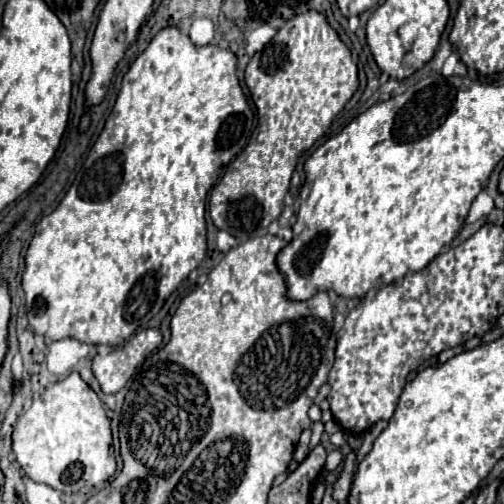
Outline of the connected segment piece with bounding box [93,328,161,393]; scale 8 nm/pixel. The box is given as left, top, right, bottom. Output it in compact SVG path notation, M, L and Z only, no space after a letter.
M156 328L136 332L123 347L107 355L93 357L93 373L101 383L103 393L117 393L135 373L135 367L155 349L161 347L161 333Z

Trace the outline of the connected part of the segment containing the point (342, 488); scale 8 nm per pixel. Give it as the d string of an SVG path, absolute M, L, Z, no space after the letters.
M349 453L345 457L345 467L343 467L341 477L333 483L333 499L335 501L345 501L347 499L349 489L351 489L351 473L353 473L353 467L355 467L355 453Z

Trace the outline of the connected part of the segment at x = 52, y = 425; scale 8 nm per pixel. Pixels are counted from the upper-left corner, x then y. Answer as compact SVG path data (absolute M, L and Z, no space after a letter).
M77 371L47 387L19 417L13 431L13 451L17 455L17 463L29 479L45 483L61 493L75 493L81 487L101 487L117 469L115 455L111 455L111 425L105 407L97 393L81 379Z

